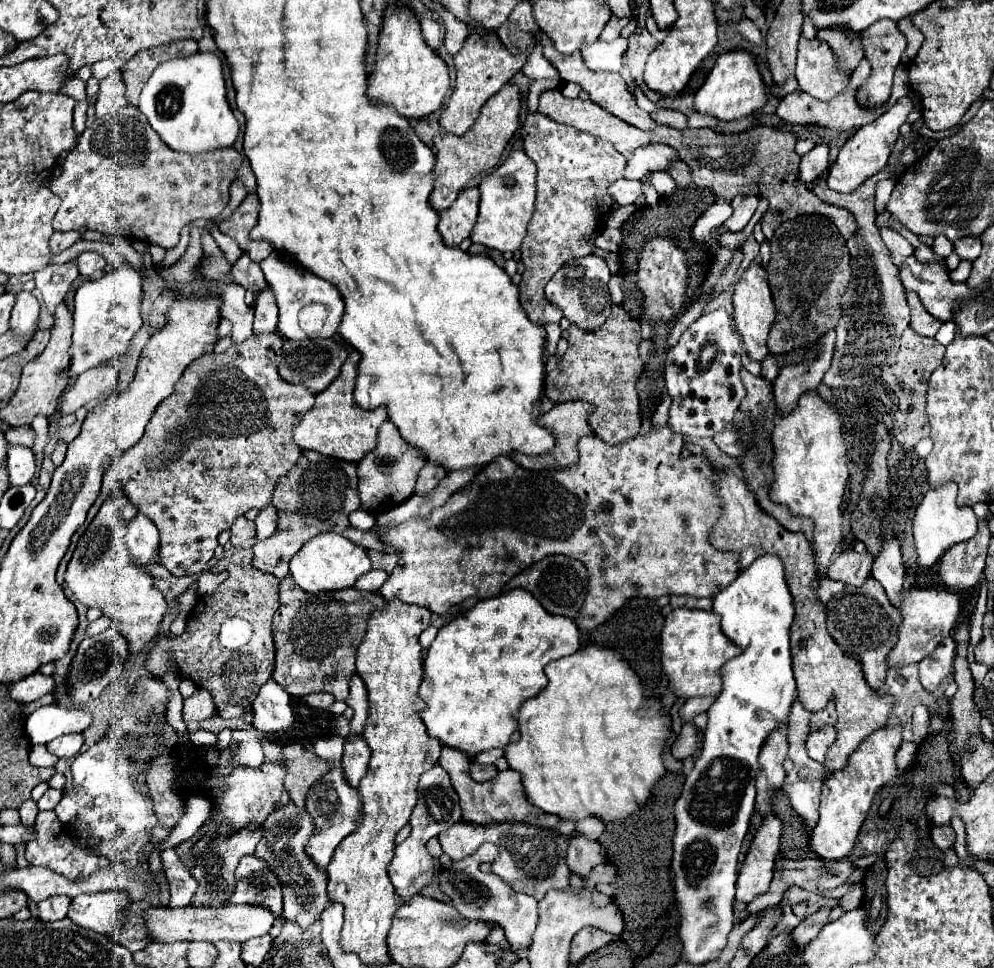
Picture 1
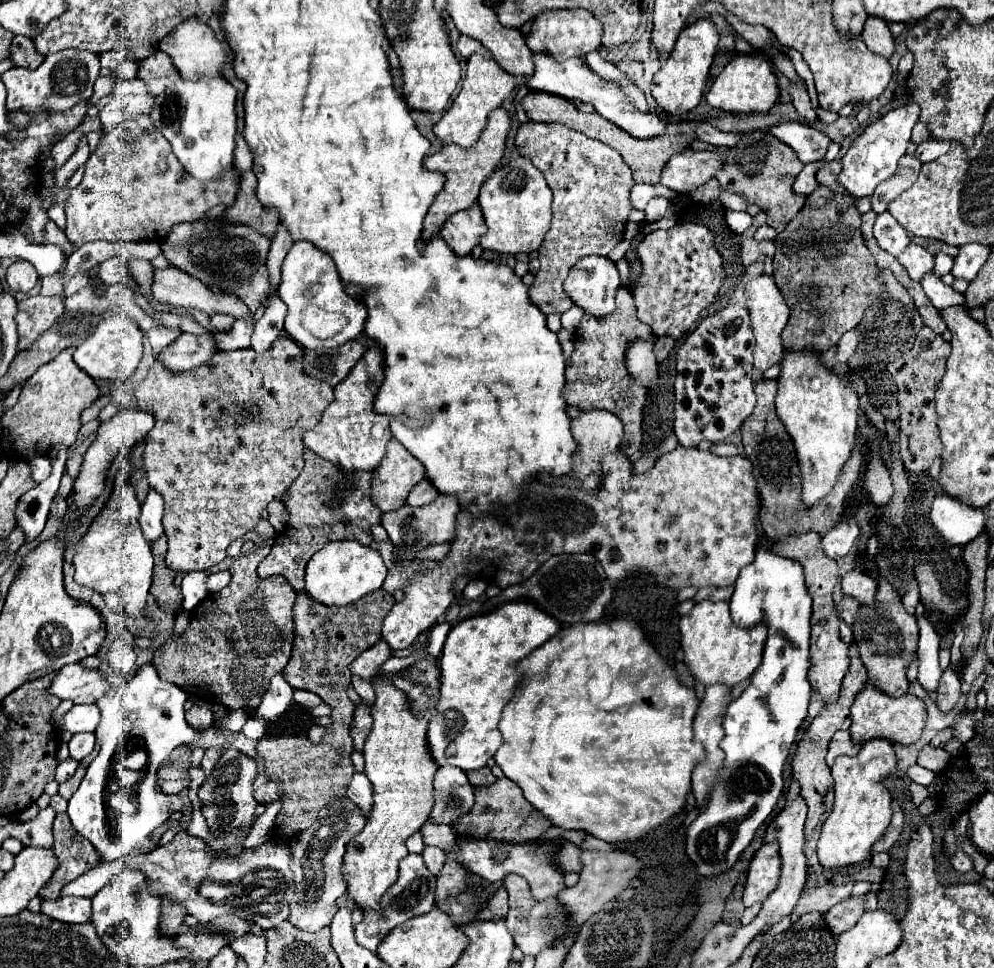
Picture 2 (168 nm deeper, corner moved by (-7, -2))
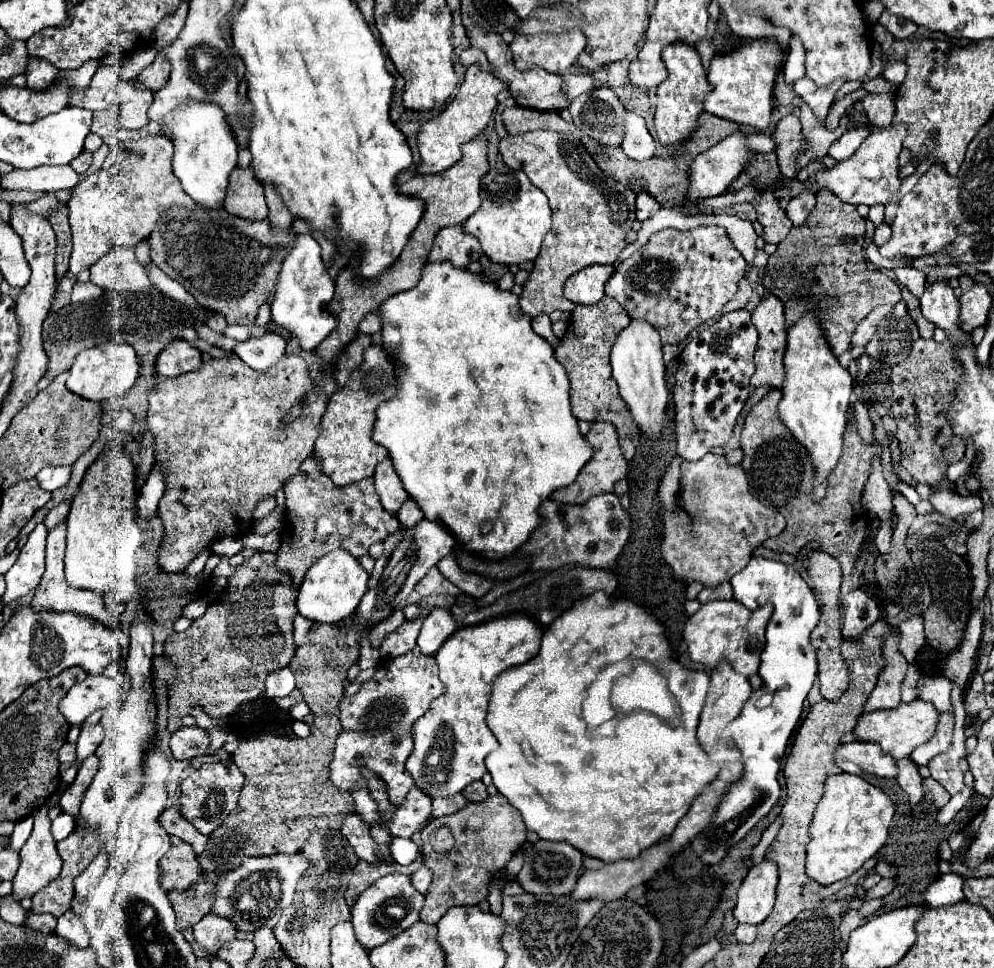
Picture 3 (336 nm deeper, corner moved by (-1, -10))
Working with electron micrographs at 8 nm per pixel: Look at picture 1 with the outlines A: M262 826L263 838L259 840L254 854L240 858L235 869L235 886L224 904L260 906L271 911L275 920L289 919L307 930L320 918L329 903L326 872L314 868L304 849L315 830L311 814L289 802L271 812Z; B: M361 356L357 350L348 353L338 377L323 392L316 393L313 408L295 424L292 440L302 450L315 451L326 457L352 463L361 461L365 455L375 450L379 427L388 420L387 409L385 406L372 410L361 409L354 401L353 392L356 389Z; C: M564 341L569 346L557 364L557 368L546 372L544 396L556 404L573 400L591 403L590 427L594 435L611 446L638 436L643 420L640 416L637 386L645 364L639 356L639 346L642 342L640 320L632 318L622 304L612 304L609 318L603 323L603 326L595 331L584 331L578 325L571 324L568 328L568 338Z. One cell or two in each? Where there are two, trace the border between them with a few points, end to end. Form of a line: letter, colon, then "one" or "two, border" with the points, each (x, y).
A: two, border (253, 854), (265, 862), (280, 882), (282, 917)
B: one
C: one

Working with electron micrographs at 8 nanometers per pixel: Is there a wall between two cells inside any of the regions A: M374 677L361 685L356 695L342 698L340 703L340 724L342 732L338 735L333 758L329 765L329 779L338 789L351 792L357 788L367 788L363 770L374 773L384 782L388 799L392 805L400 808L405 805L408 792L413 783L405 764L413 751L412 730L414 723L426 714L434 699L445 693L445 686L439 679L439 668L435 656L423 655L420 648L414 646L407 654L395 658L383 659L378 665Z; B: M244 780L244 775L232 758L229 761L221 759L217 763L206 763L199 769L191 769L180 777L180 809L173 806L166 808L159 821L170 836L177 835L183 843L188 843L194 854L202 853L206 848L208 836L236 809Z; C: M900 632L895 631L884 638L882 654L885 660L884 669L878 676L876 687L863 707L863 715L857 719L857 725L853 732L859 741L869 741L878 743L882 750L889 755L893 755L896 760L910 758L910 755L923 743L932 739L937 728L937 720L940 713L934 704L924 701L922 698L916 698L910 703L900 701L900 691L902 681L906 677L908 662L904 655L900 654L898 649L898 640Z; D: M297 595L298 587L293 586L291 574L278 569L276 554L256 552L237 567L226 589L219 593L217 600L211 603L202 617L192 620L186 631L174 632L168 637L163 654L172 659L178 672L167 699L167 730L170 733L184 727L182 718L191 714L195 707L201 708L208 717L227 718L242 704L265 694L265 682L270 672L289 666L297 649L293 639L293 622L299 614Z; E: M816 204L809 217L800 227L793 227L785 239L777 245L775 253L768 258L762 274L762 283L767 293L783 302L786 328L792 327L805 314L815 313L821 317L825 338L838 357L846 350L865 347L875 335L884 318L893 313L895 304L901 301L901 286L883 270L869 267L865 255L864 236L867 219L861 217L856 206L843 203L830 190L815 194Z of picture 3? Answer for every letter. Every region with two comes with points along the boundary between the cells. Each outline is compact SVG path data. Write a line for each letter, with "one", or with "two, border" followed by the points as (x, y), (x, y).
A: one
B: two, border (179, 810), (200, 832), (207, 836)
C: two, border (902, 703), (892, 709), (877, 709), (863, 713)
D: one
E: two, border (894, 305), (886, 303), (876, 306), (852, 331), (850, 337), (851, 347)

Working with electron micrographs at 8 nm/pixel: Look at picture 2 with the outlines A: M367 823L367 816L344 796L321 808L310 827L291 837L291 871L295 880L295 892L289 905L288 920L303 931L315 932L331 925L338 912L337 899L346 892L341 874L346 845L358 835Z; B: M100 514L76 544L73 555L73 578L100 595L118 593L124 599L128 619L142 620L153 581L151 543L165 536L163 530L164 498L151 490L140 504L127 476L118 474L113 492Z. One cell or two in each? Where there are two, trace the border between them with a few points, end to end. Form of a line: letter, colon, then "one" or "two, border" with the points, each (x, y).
A: one
B: two, border (141, 504), (138, 523), (143, 536), (150, 544)

